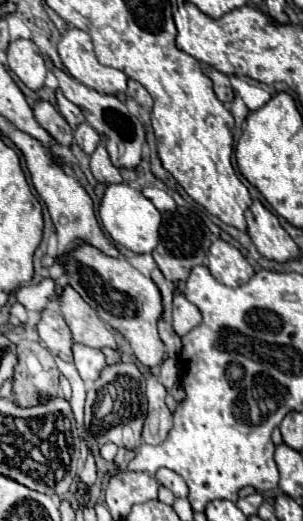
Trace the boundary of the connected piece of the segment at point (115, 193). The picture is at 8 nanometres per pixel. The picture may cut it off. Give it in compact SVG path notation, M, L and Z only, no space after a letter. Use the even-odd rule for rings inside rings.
M125 182L107 186L107 194L103 196L101 206L99 206L99 218L101 218L101 224L105 226L105 230L109 232L109 236L117 244L121 244L137 254L153 252L153 248L157 246L161 212L153 206L153 202L149 198L143 196L141 190L135 190Z

